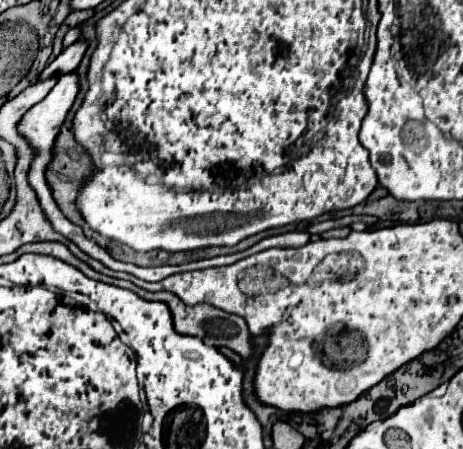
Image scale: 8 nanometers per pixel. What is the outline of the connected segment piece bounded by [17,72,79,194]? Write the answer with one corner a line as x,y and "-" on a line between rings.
65,74
57,80
57,84
53,86
53,90
39,102
35,104
33,108
29,108
25,112
25,116
19,120
17,124
17,132
27,140
27,144
31,146
31,150
37,150
37,158
33,158
31,162
31,168
27,172
27,180
29,180
29,186
35,190
35,194
41,194
43,190
49,190
47,184
45,184
45,166
47,162
51,160
51,148
53,148
53,142
55,142
55,136
59,132
59,126
61,122
65,120
69,108
73,106
73,100
77,96
77,74

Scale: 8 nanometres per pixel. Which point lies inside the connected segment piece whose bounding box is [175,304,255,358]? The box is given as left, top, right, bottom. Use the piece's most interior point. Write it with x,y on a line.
217,328

